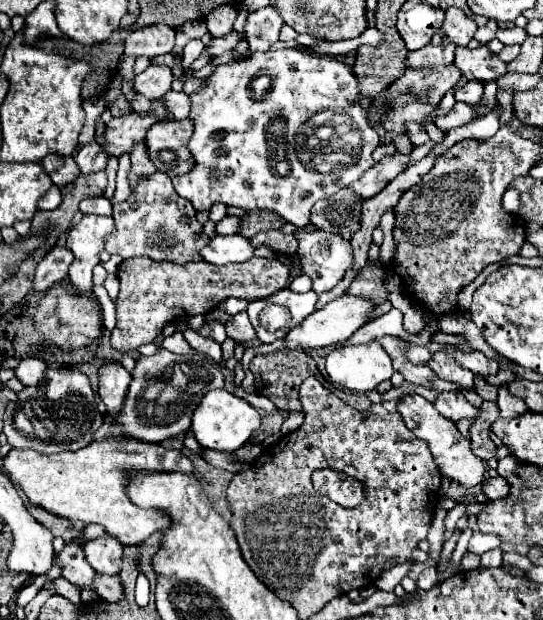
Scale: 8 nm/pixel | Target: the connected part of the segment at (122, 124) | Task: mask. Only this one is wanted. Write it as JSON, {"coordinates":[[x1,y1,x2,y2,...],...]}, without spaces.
{"coordinates":[[161,99,151,101,151,107,153,107,153,115,149,115,149,117,141,117,139,113,129,113,129,115,123,115,119,119,111,119,107,123,103,151,109,157,119,159,121,155,129,155,133,151,133,147,145,139,145,131,157,119,167,115,167,109,163,107]]}

